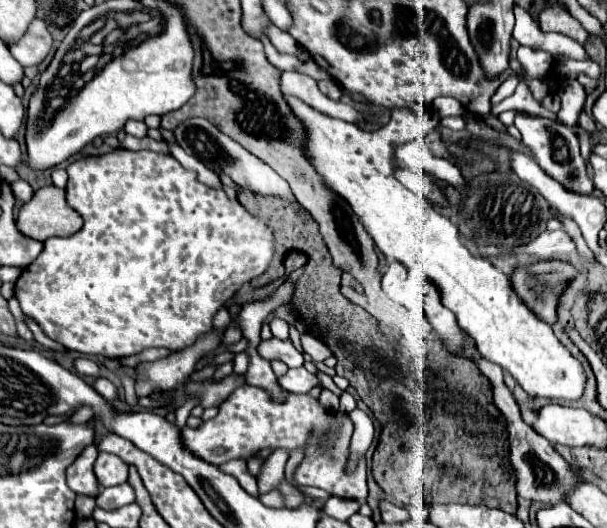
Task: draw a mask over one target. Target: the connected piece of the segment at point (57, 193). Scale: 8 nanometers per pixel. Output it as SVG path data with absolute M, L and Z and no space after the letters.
M44 186L30 202L20 208L16 228L32 240L48 240L50 236L70 236L82 228L82 218L66 204L64 190Z

